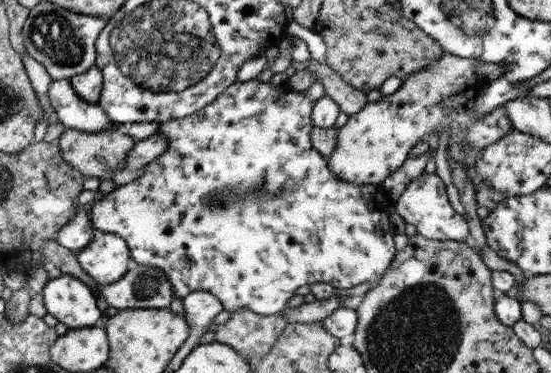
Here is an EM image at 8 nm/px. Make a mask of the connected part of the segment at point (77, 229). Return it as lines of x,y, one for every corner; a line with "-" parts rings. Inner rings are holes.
80,208
63,227
57,231
56,240
62,247
78,254
87,247
96,229
91,222
91,214

